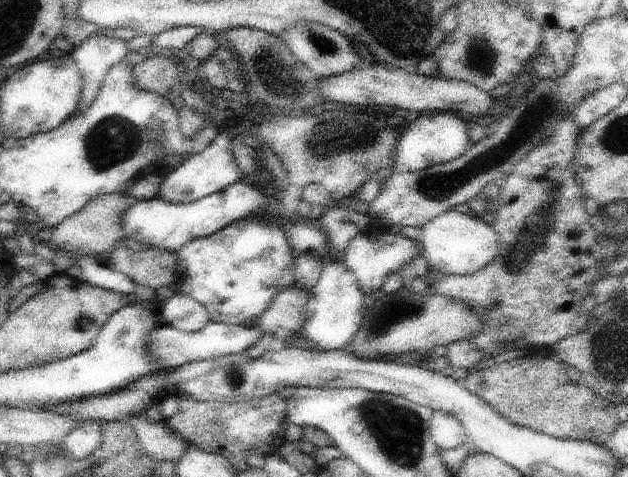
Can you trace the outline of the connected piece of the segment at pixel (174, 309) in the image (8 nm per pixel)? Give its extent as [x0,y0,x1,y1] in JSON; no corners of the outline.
[158,292,211,332]

